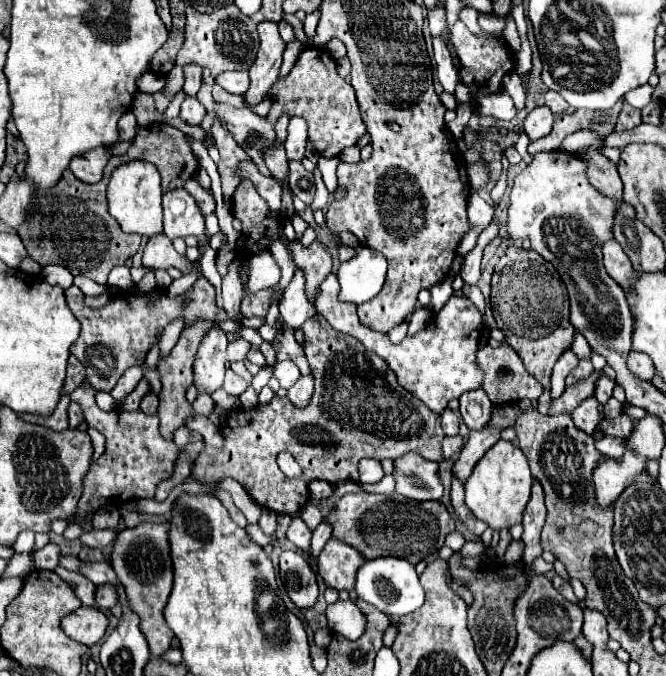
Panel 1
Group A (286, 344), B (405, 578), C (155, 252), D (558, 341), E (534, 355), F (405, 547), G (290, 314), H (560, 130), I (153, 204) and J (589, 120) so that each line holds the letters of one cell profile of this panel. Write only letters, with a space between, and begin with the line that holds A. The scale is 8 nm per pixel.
A
B
C
D E
F
G
H J
I

